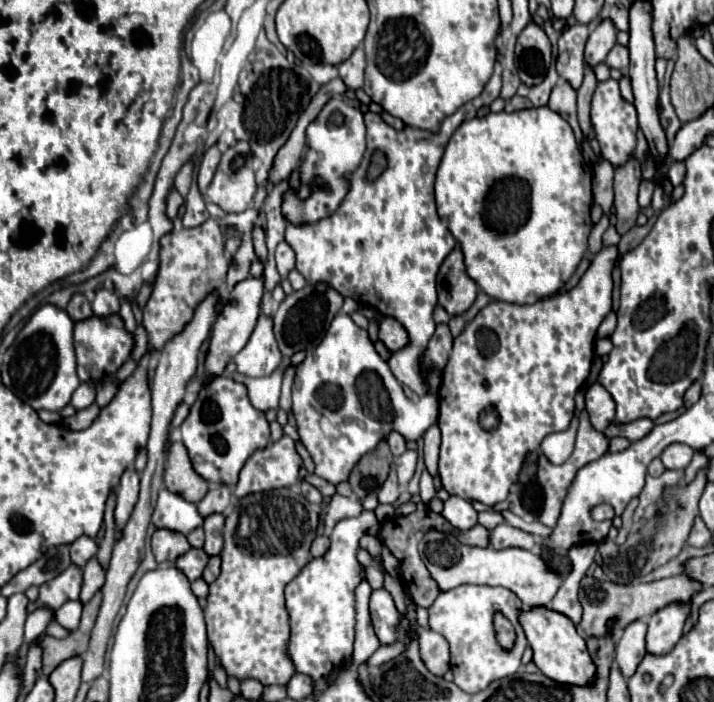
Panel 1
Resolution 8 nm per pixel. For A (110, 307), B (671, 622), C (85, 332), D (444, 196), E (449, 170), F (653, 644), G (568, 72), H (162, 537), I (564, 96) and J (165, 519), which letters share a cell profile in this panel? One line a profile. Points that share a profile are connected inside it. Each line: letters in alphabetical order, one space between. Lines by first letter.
A
B F
C
D E
G
H
I
J

